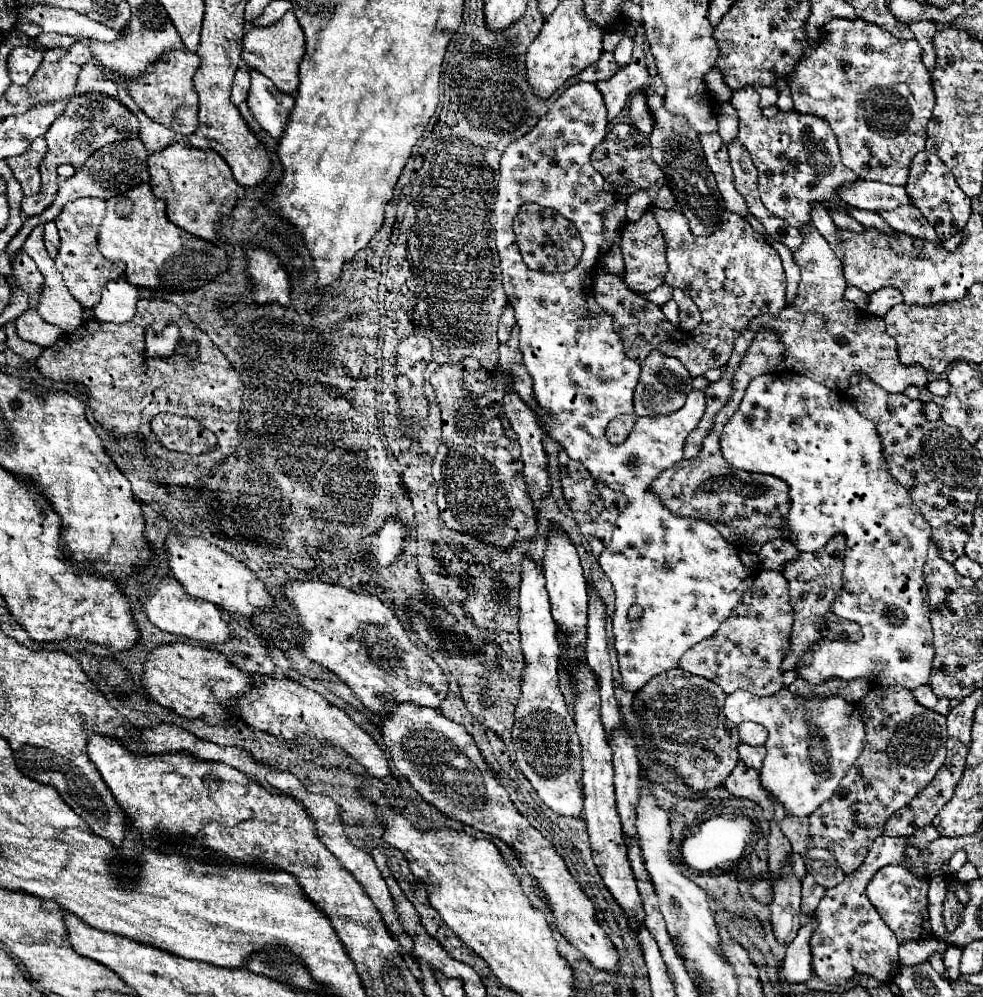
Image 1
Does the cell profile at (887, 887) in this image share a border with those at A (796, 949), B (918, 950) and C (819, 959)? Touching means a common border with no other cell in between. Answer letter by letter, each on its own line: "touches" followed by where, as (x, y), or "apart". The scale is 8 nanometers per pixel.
A: apart
B: touches (915, 940)
C: touches (874, 905)

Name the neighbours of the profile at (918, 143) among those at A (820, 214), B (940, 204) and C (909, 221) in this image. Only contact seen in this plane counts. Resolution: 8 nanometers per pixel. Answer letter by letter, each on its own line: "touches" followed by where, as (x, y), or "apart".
A: apart
B: touches (911, 164)
C: apart

